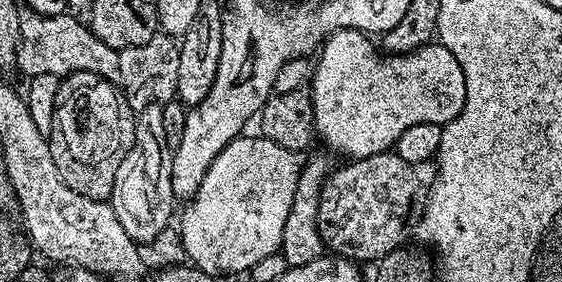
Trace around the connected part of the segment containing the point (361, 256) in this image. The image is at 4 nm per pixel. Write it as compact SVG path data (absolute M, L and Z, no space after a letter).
M392 151L384 153L377 153L376 155L368 155L361 159L351 160L349 163L342 163L342 165L333 170L327 176L326 181L322 185L322 190L318 196L318 234L322 237L322 244L331 254L339 257L344 257L348 261L355 263L363 263L362 261L371 261L371 263L377 263L382 260L383 257L387 257L391 251L396 248L405 246L406 241L417 230L418 219L422 213L426 210L426 198L430 192L430 183L432 180L432 169L429 164L413 165L412 163L404 163L404 159L400 159L400 155L396 155Z

